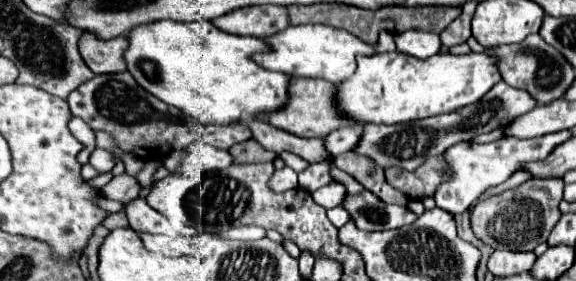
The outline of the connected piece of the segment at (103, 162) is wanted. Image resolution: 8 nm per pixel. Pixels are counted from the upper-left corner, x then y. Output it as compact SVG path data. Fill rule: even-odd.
M94 149L94 153L90 155L90 165L92 165L98 173L108 173L108 171L112 171L112 167L114 167L114 159L112 159L112 155L110 155L108 151L104 151L104 149Z

